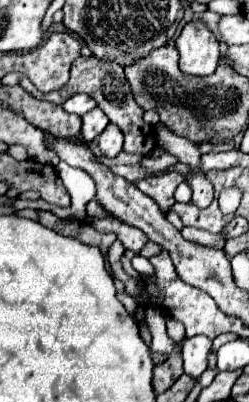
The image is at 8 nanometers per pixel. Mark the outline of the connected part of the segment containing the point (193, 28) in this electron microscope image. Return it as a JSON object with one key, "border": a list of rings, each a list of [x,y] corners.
{"border":[[[188,22],[176,38],[180,70],[192,76],[208,76],[216,70],[220,44],[204,22]]]}

